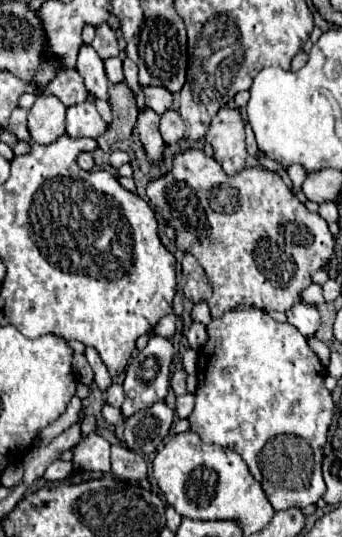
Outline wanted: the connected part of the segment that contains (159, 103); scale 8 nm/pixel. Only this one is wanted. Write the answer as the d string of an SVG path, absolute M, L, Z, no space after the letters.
M147 86L143 92L145 92L147 108L157 112L159 116L173 106L173 94L169 90L163 90L159 86Z

